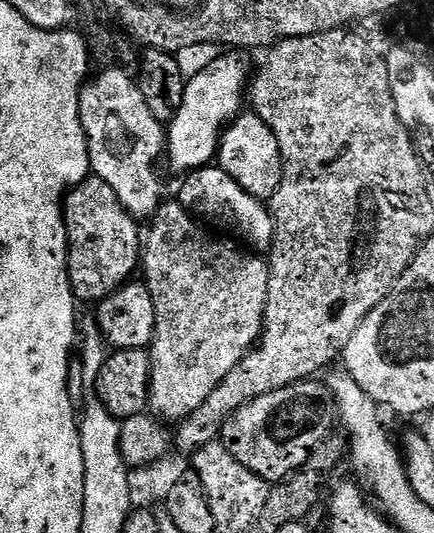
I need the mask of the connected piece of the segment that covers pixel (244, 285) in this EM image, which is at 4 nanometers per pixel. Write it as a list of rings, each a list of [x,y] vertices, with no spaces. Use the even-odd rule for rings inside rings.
[[[170,199],[159,205],[158,211],[154,214],[149,225],[150,234],[147,237],[145,234],[144,252],[140,257],[140,273],[146,276],[143,277],[144,284],[148,287],[148,291],[152,297],[152,307],[156,311],[154,337],[150,340],[148,346],[150,354],[150,395],[148,398],[148,409],[155,418],[161,419],[163,422],[169,423],[168,421],[171,421],[171,423],[177,423],[192,411],[196,411],[200,407],[200,403],[204,403],[204,399],[208,399],[208,395],[212,395],[212,391],[216,391],[216,387],[225,379],[228,371],[232,371],[232,367],[236,363],[240,363],[243,355],[254,348],[262,333],[262,316],[264,315],[266,296],[268,295],[270,267],[263,258],[262,261],[258,258],[261,256],[255,255],[253,252],[243,251],[241,248],[238,248],[239,250],[233,249],[232,246],[225,245],[224,242],[217,241],[214,237],[209,237],[205,233],[207,230],[191,214],[187,213],[185,207],[179,205],[177,200]]]

